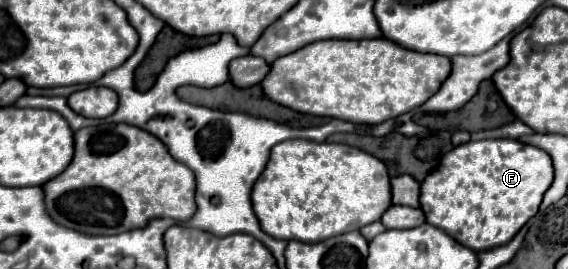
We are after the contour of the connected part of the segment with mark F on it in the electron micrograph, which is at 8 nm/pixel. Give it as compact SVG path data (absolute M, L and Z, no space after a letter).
M518 140L466 142L444 154L440 166L426 176L420 190L420 208L424 210L428 224L444 230L456 242L472 248L474 252L482 252L508 244L516 236L516 232L538 212L542 196L550 188L552 178L552 160L540 148L522 144Z

